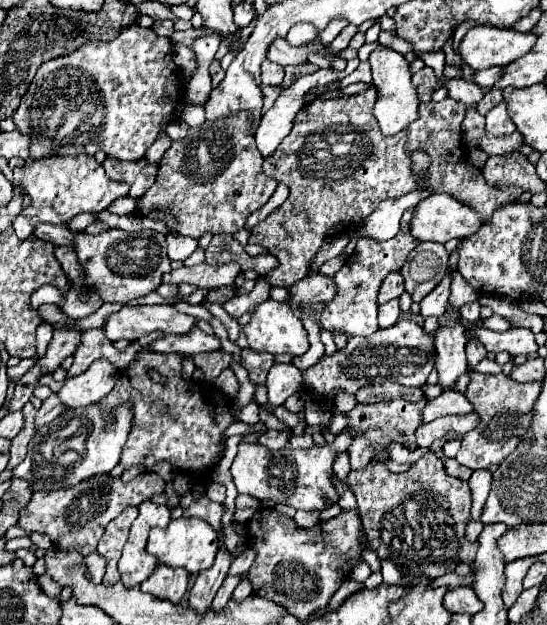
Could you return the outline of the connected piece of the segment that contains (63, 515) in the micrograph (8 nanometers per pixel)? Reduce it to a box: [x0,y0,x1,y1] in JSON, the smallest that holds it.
[19,473,165,555]

